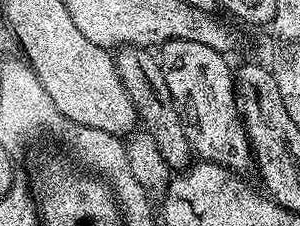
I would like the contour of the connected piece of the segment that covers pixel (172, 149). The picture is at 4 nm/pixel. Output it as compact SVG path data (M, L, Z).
M125 45L115 54L118 79L122 79L122 87L126 87L126 95L136 108L139 124L144 125L146 132L152 136L160 157L172 168L172 171L184 171L193 164L192 144L186 135L186 127L182 123L182 115L174 103L174 95L170 95L170 87L166 87L166 79L162 75L162 67L155 56L152 57L147 48L138 45Z

